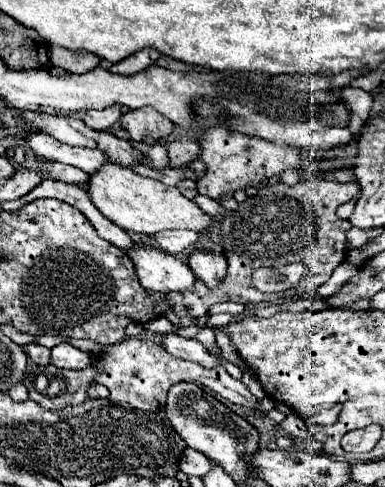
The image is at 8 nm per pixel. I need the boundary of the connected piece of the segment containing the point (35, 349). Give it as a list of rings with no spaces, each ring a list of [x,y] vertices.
[[[26,344],[26,354],[36,362],[38,366],[50,364],[50,348],[44,348],[40,344]]]

